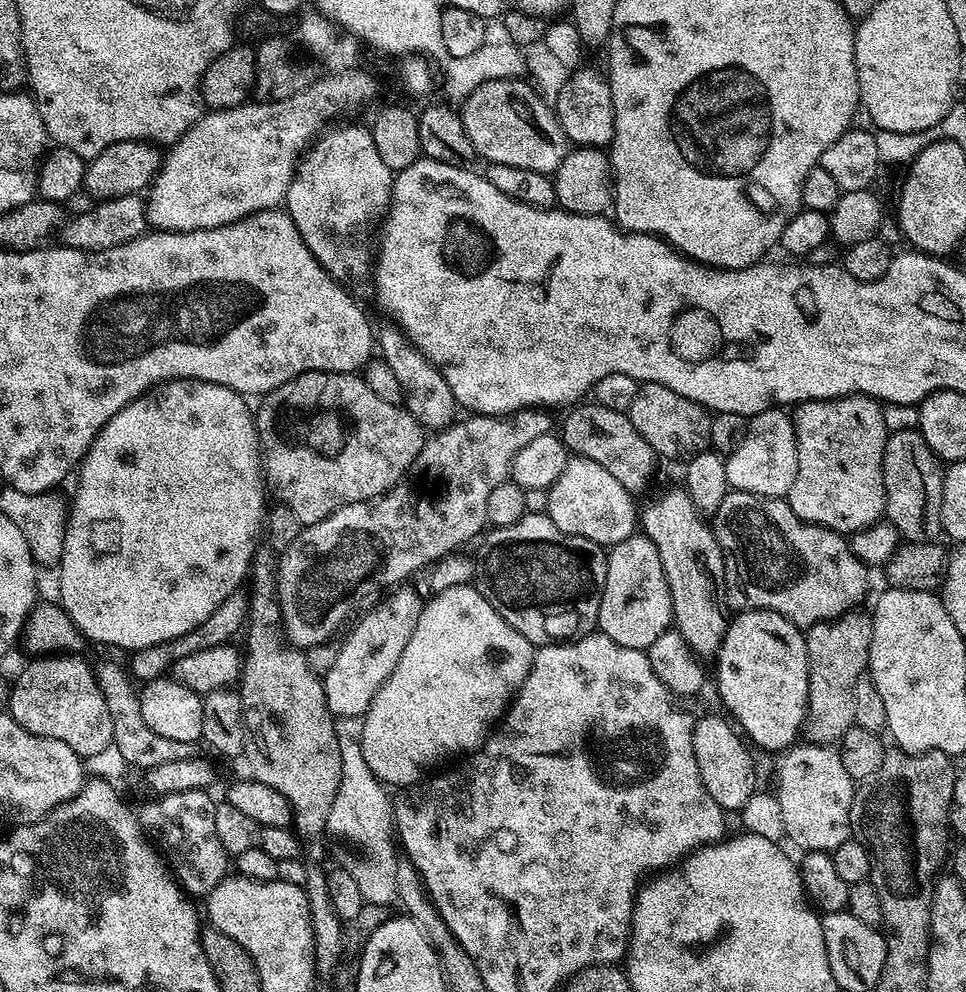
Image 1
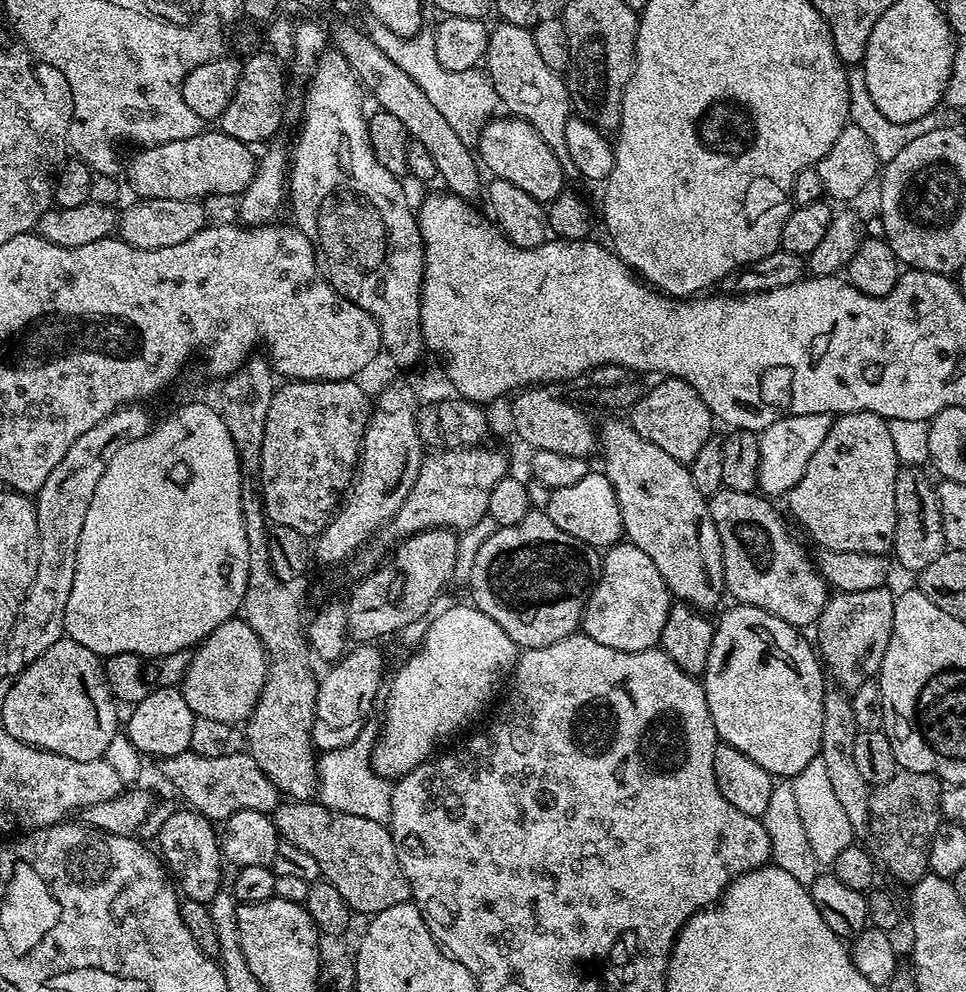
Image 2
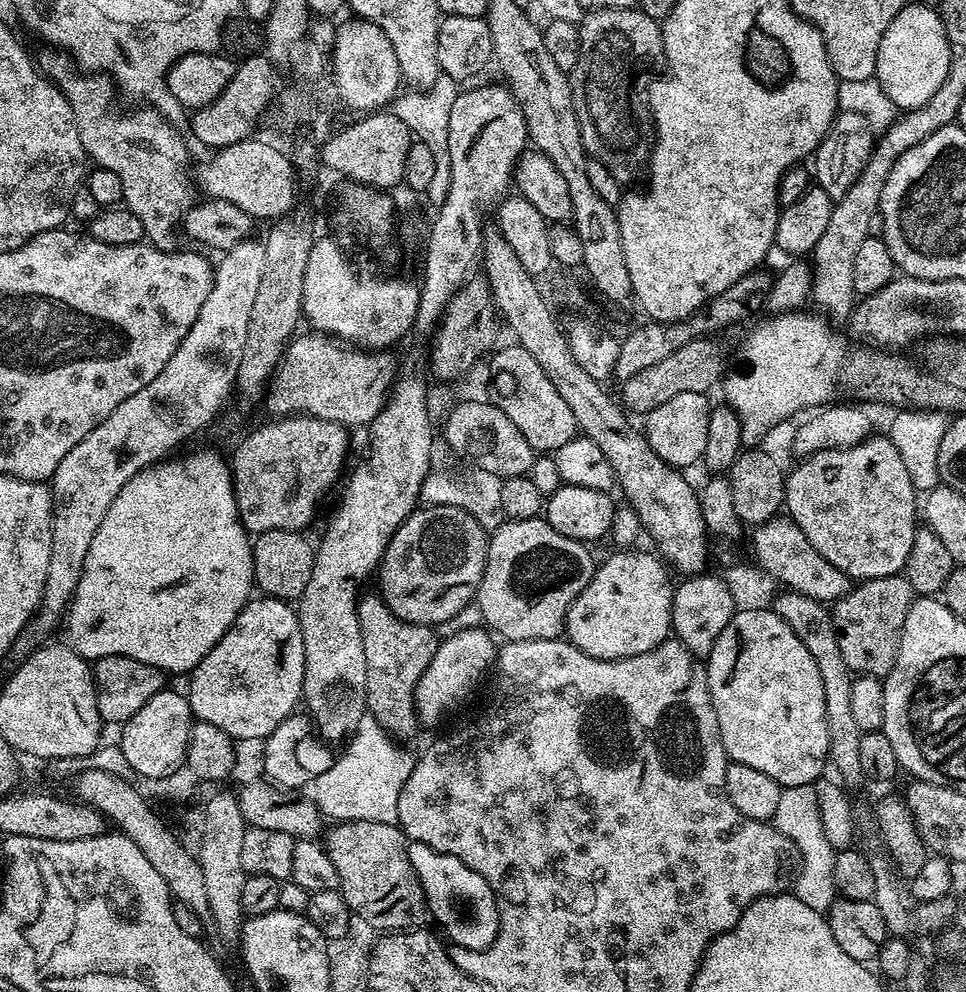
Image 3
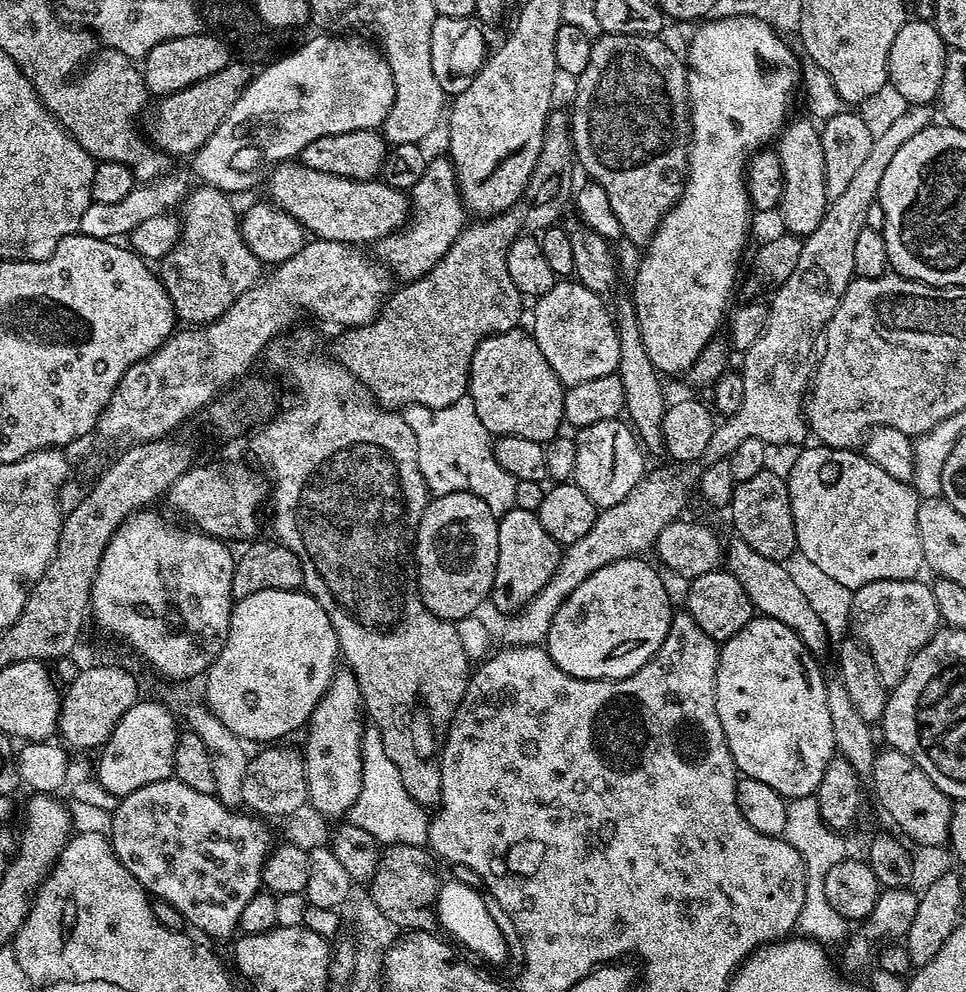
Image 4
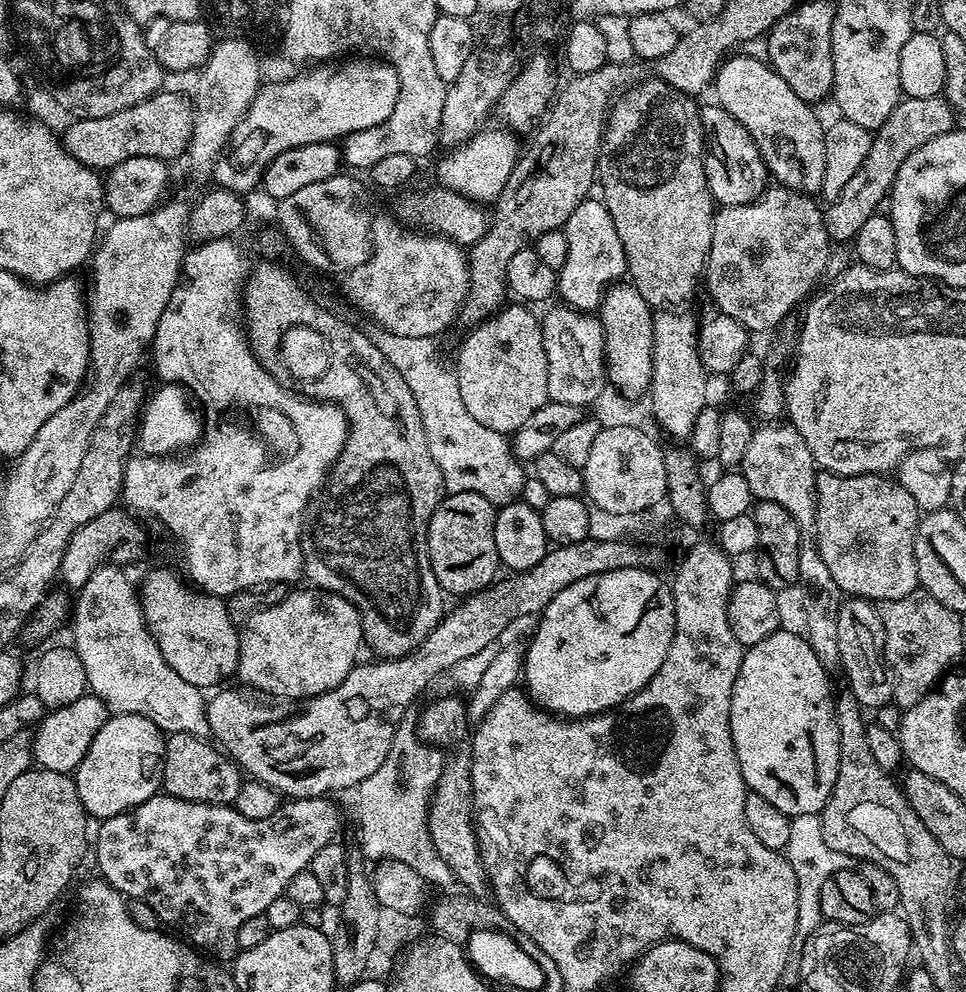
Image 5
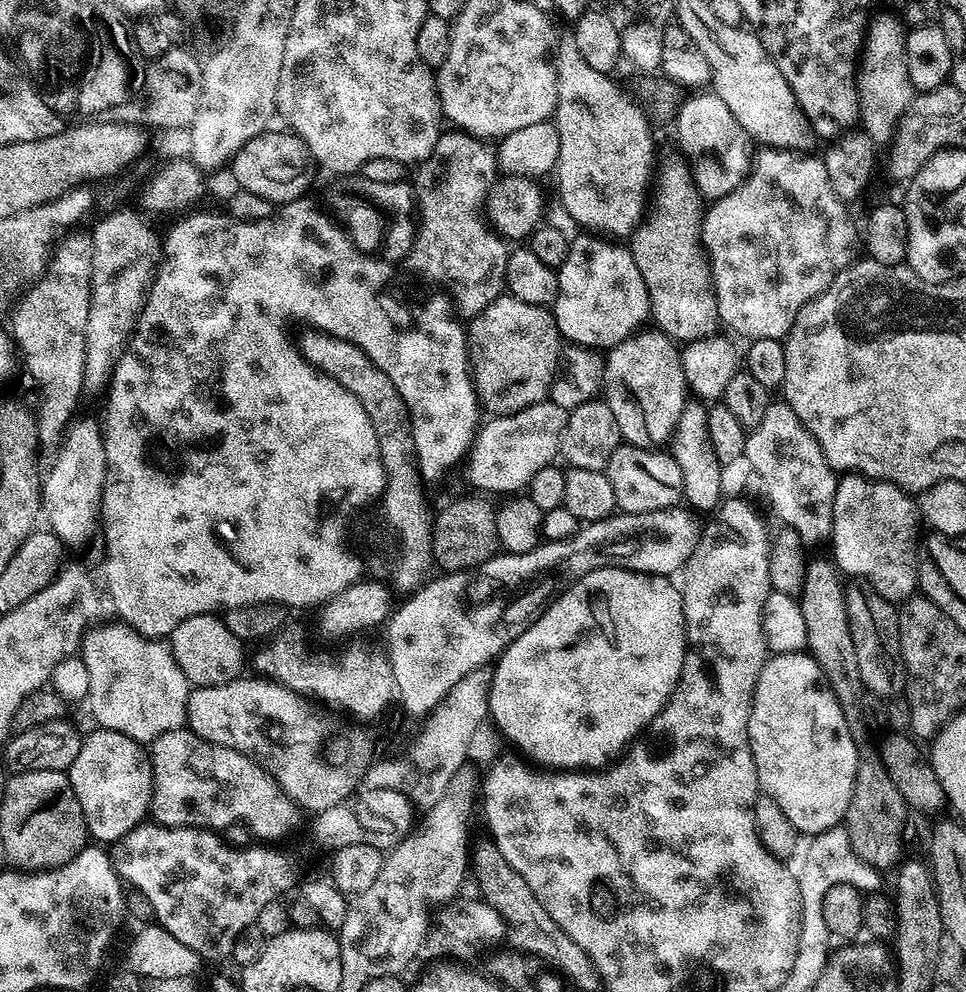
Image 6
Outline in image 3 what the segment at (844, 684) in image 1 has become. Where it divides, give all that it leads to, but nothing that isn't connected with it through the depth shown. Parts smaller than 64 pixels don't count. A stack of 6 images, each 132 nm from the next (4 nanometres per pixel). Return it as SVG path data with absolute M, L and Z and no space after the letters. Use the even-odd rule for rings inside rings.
M897 574L857 583L831 605L838 650L842 650L842 658L850 671L862 676L887 676L896 661L902 626L913 599L910 582Z

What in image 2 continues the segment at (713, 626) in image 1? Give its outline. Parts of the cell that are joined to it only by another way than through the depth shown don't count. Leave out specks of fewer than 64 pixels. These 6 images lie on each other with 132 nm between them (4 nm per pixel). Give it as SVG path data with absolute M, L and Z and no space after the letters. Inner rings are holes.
M624 418L608 420L604 425L599 425L598 448L601 453L604 451L602 471L610 486L614 486L627 543L642 550L642 554L650 558L654 566L658 566L661 580L666 582L669 593L677 601L690 604L697 610L714 607L719 602L720 595L723 597L726 592L722 542L712 521L708 500L698 490L698 486L694 486L691 471L674 458L670 458L666 450L658 450L654 442L646 442L646 438L633 430L632 425Z

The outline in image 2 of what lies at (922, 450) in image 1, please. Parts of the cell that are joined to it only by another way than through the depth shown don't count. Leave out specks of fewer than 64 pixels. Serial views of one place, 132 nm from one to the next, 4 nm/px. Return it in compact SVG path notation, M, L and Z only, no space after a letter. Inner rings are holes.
M916 466L901 467L896 475L894 486L894 506L896 507L896 537L892 543L892 552L896 560L911 574L917 574L945 552L942 514L938 506L933 481L923 476Z

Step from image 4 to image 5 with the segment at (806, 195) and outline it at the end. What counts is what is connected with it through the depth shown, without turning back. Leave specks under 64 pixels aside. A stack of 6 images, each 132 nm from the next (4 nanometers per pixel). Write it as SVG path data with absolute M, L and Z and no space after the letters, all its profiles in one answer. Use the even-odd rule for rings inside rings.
M738 54L729 55L716 71L715 103L721 104L731 116L738 118L738 122L742 122L742 126L746 126L750 138L754 138L762 154L771 179L777 185L805 194L819 193L822 178L826 174L826 146L824 145L825 125L820 124L819 118L816 117L817 109L802 98L798 98L798 94L790 90L790 86L774 71L771 64L763 59L755 60L752 56L736 55Z

